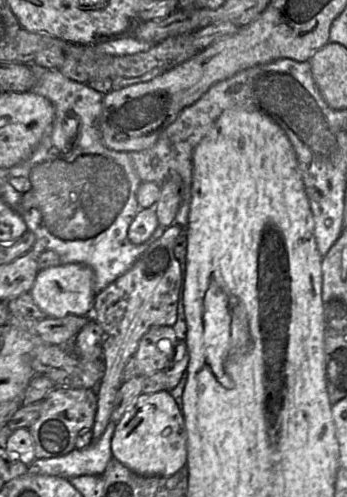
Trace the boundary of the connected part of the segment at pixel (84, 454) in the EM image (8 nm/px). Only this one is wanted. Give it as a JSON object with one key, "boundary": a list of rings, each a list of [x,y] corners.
{"boundary":[[[110,421],[97,441],[84,449],[74,449],[70,453],[49,459],[35,459],[29,467],[29,473],[72,478],[81,475],[100,476],[105,472],[113,457],[111,441],[116,423]]]}

